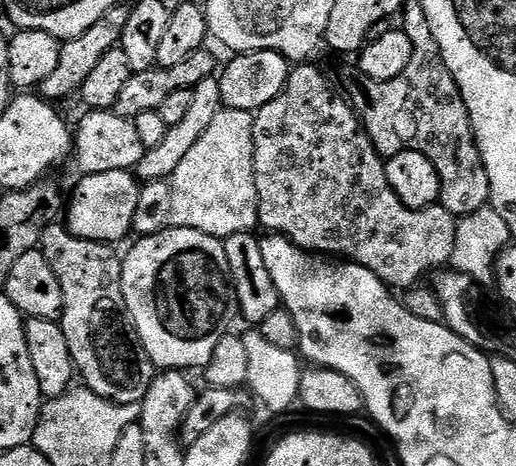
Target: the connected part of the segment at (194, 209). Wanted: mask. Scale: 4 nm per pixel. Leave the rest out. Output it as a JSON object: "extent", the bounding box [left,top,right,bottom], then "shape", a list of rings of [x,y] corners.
{"extent":[169,108,259,240],"shape":[[[223,108],[212,120],[204,136],[192,144],[191,150],[180,160],[176,172],[169,179],[172,188],[172,216],[170,226],[180,230],[195,230],[208,236],[225,240],[233,234],[248,234],[259,225],[258,193],[254,171],[254,114],[248,110],[227,110]]]}

